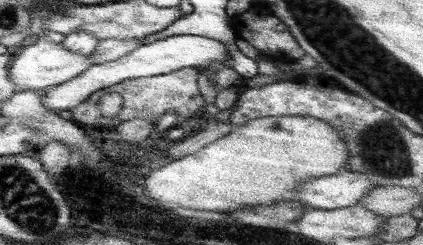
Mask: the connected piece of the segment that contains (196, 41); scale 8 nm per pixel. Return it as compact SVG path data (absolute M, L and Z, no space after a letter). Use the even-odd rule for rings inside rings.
M172 35L165 39L158 39L148 44L142 44L137 49L131 51L131 53L115 61L93 64L89 69L79 74L79 76L49 88L45 96L43 98L40 97L40 100L46 107L47 112L55 114L62 109L70 111L78 103L83 103L83 100L86 100L94 91L112 87L113 85L123 83L127 79L166 75L188 67L199 69L201 67L208 67L208 65L226 63L228 59L230 63L230 57L229 48L222 41L198 35Z

